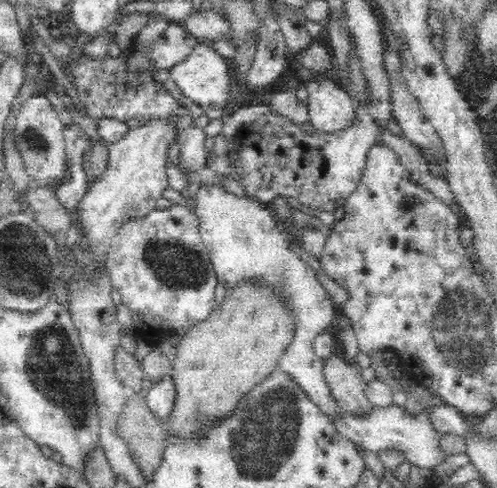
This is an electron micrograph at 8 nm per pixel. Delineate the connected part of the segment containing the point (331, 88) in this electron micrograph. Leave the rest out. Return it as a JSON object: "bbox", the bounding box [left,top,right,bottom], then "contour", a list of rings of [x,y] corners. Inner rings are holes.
{"bbox":[306,77,360,135],"contour":[[[316,77],[312,82],[307,83],[309,97],[306,105],[311,128],[323,135],[339,135],[344,131],[358,128],[360,124],[356,106],[349,103],[347,94],[343,89],[338,88],[338,85],[336,81],[322,77]]]}

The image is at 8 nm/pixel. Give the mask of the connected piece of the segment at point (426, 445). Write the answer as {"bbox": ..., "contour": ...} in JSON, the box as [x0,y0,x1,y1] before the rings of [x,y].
{"bbox":[320,404,447,471],"contour":[[[392,404],[385,407],[370,406],[364,412],[350,412],[344,409],[334,410],[334,412],[320,411],[328,417],[332,431],[336,435],[350,440],[355,446],[373,452],[395,449],[399,456],[402,456],[410,464],[431,471],[440,465],[447,456],[439,446],[441,436],[432,431],[430,420],[428,420],[428,412],[432,407],[435,406],[427,405],[418,415],[412,415],[404,408]]]}

